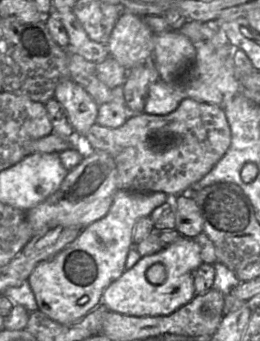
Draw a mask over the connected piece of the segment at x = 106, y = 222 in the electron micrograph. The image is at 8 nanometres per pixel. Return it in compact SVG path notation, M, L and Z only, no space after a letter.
M117 190L108 213L81 230L69 246L36 265L28 277L38 309L58 323L75 322L95 309L104 290L125 271L128 252L133 246L136 222L168 200L163 192L141 193Z

